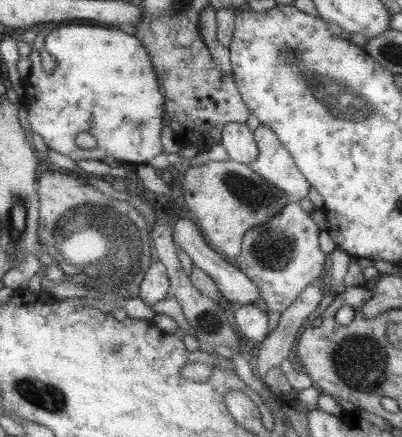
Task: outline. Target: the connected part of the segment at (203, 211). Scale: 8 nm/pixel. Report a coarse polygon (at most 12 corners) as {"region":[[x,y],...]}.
{"region":[[247,164],[183,168],[184,207],[227,260],[291,201]]}

